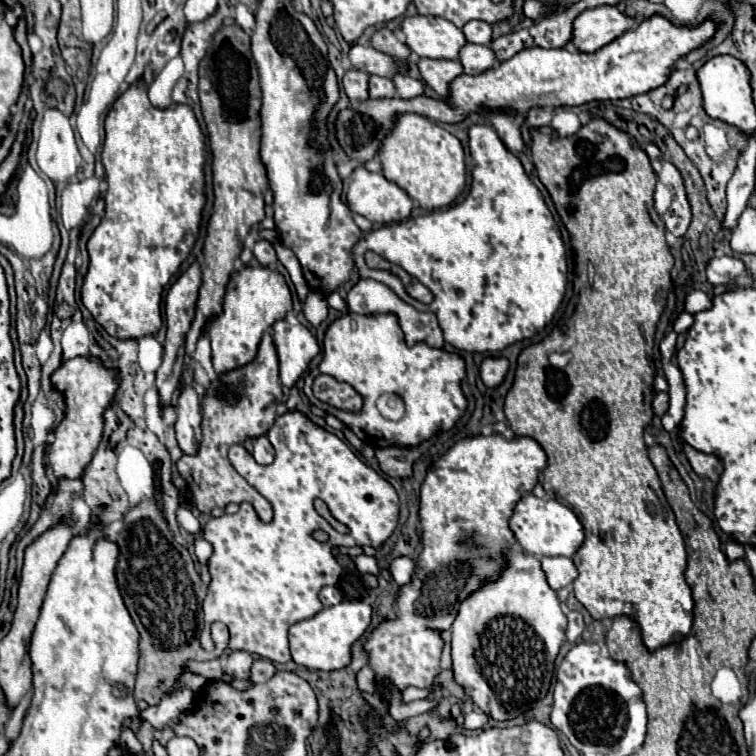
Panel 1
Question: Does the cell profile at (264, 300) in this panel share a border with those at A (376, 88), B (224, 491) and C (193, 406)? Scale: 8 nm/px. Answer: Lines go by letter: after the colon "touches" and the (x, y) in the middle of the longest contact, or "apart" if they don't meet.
A: apart
B: touches (251, 360)
C: apart

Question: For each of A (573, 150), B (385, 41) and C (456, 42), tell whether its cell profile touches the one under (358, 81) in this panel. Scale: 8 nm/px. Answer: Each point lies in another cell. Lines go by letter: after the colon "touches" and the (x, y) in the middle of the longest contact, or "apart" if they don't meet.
A: apart
B: apart
C: apart

